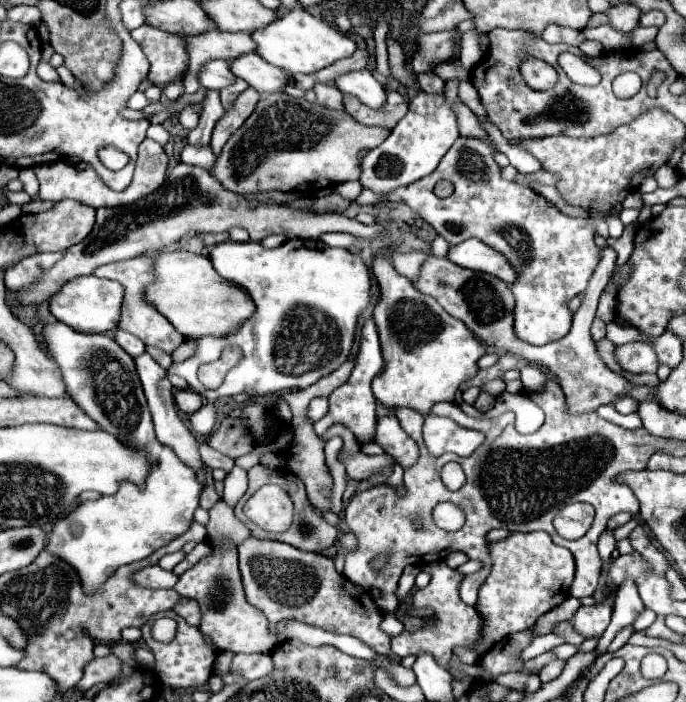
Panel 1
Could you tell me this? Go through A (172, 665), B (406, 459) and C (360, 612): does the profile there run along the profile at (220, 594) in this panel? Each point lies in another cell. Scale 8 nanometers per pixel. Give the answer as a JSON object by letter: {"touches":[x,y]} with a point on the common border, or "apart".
{"A":{"touches":[201,632]},"B":"apart","C":{"touches":[245,594]}}

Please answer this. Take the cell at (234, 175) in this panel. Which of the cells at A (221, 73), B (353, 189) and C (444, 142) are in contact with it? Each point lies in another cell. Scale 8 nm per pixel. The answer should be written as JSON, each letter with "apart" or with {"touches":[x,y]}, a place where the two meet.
{"A":"apart","B":{"touches":[344,182]},"C":{"touches":[382,142]}}

